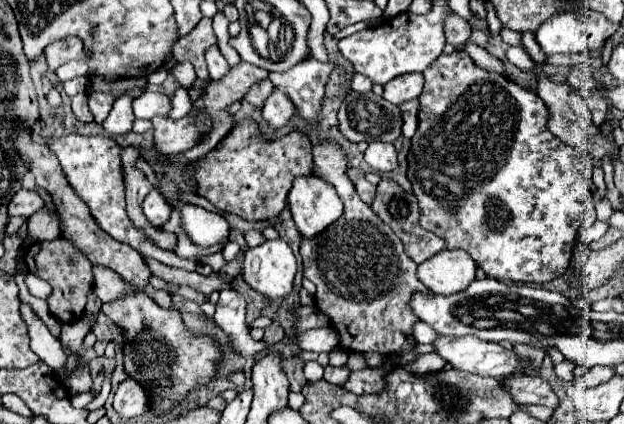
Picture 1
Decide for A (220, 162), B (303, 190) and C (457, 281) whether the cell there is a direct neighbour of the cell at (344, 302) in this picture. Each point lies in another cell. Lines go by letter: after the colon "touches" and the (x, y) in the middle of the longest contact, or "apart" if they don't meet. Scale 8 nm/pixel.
A: touches (312, 159)
B: touches (340, 200)
C: touches (420, 279)

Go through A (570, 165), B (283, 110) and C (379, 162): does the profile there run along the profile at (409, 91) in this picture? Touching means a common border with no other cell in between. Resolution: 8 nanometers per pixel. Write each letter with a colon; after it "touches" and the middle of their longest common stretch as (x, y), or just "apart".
A: touches (423, 85)
B: apart
C: apart

